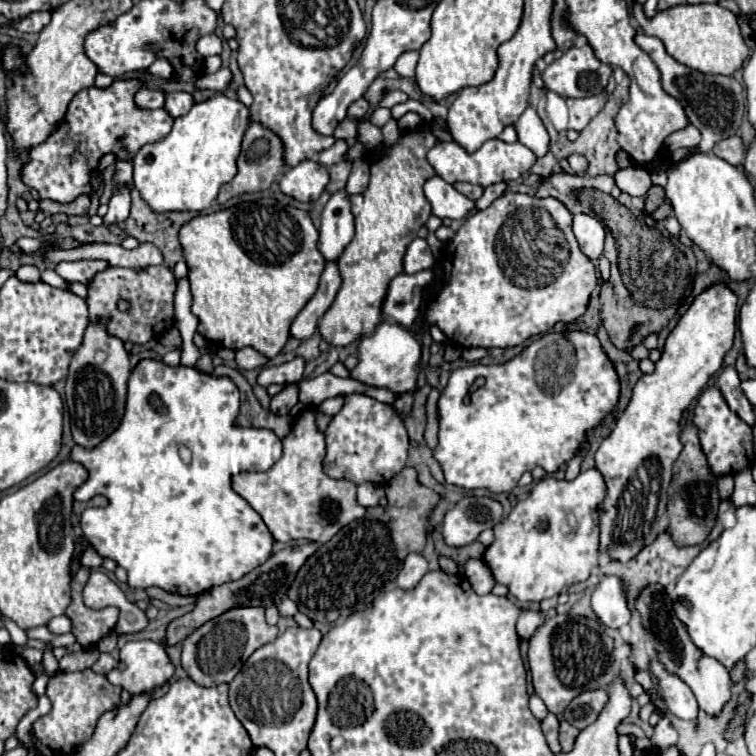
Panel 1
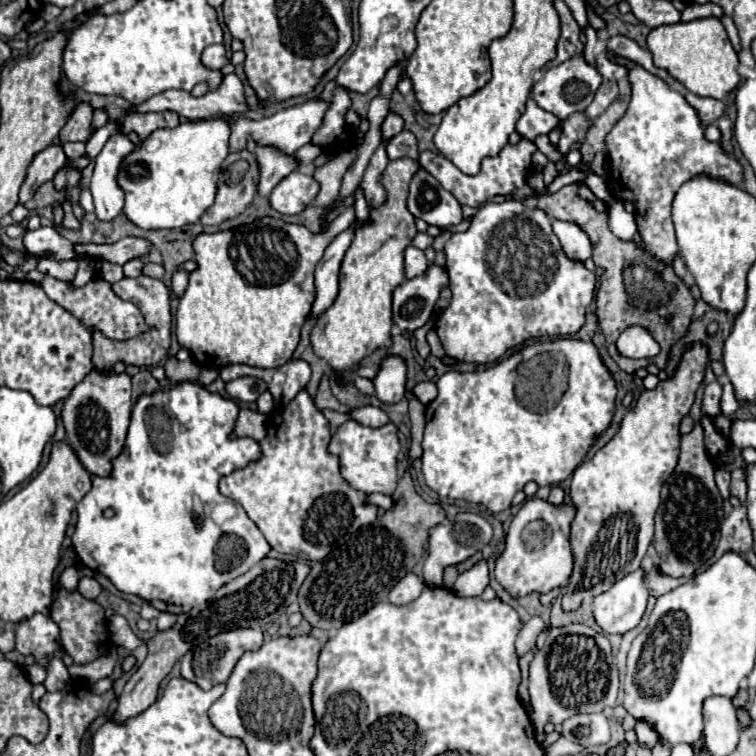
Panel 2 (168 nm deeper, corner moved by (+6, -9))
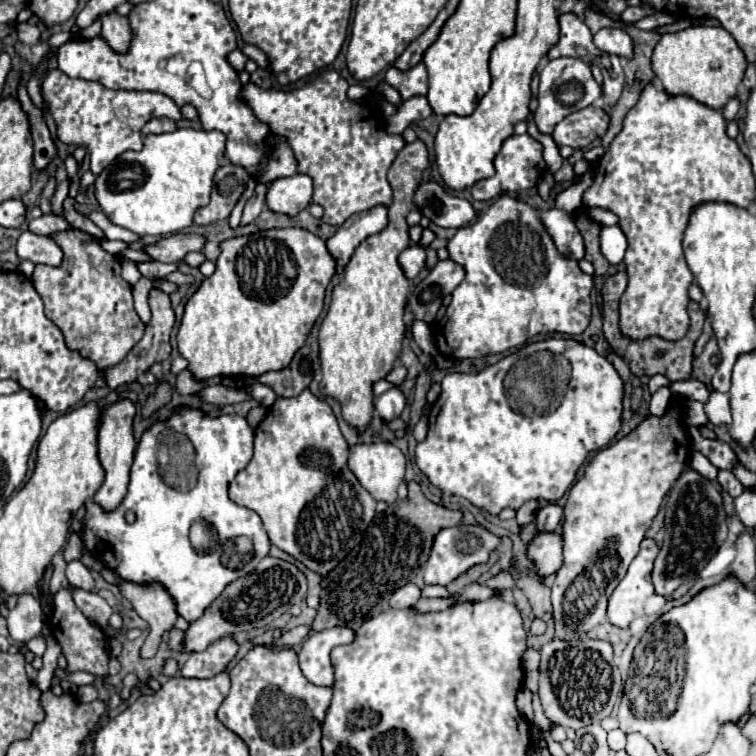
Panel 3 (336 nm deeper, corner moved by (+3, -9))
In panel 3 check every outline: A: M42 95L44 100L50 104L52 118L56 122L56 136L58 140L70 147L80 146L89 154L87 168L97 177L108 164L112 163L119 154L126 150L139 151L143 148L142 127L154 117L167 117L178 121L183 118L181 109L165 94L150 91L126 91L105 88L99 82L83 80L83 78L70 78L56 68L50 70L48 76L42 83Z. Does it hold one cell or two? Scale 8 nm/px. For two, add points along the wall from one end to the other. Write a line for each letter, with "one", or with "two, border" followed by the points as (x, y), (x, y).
A: one

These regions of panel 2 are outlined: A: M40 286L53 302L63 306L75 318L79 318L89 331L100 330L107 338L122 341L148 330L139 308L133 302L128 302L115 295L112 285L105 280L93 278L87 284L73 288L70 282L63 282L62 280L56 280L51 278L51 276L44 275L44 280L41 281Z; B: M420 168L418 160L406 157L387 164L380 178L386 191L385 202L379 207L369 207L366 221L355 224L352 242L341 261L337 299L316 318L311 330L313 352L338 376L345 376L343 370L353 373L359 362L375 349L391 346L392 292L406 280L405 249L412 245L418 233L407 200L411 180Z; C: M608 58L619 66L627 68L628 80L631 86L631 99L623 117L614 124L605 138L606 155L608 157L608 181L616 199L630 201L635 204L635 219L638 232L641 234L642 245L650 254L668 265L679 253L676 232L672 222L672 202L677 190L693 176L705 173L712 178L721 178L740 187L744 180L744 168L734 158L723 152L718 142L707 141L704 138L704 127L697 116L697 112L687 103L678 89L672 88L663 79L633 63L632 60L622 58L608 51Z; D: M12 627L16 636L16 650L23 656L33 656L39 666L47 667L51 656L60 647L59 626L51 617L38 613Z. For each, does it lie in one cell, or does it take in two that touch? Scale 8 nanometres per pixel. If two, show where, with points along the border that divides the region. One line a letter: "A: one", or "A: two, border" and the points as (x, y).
A: one
B: one
C: one
D: one

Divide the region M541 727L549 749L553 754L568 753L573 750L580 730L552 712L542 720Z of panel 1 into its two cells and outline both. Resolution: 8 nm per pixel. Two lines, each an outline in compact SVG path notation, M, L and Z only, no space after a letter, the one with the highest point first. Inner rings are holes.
M549 712L549 714L540 721L545 739L553 754L561 753L561 746L558 741L560 720L561 717L555 716L552 712Z
M561 718L558 732L558 741L561 746L561 753L568 753L568 751L573 750L579 732L580 730L577 729L577 727L574 727L574 725L568 723L567 720Z

